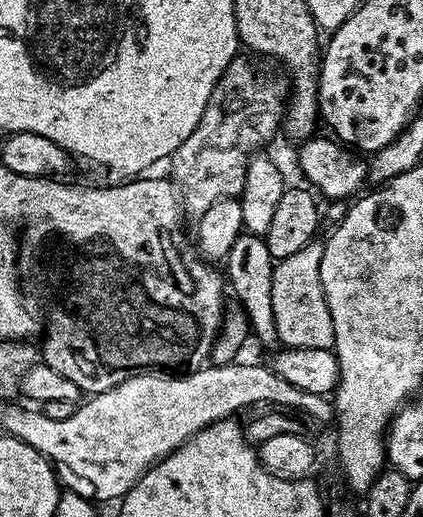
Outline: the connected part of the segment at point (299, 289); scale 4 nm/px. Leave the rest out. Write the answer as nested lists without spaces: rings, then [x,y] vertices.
[[[313,242],[273,267],[270,298],[273,302],[277,338],[283,347],[322,350],[334,345],[334,322],[330,318],[330,306],[326,302],[320,277],[323,253],[323,243]]]

